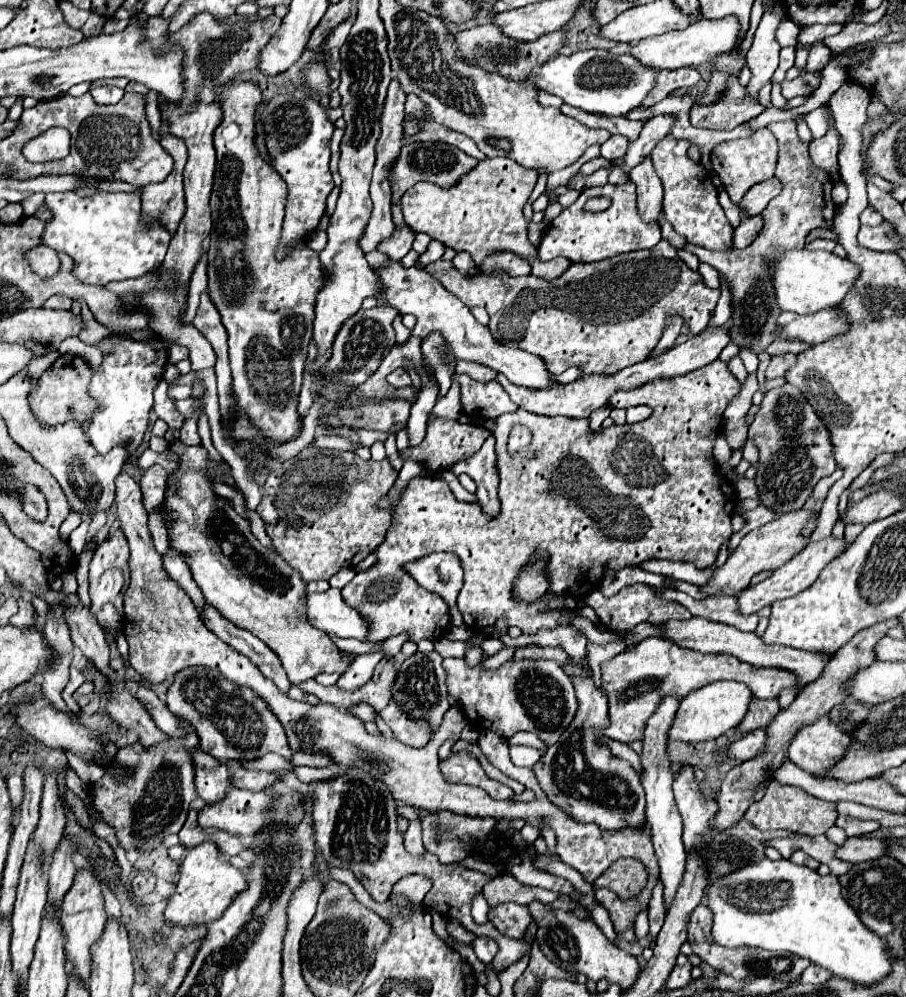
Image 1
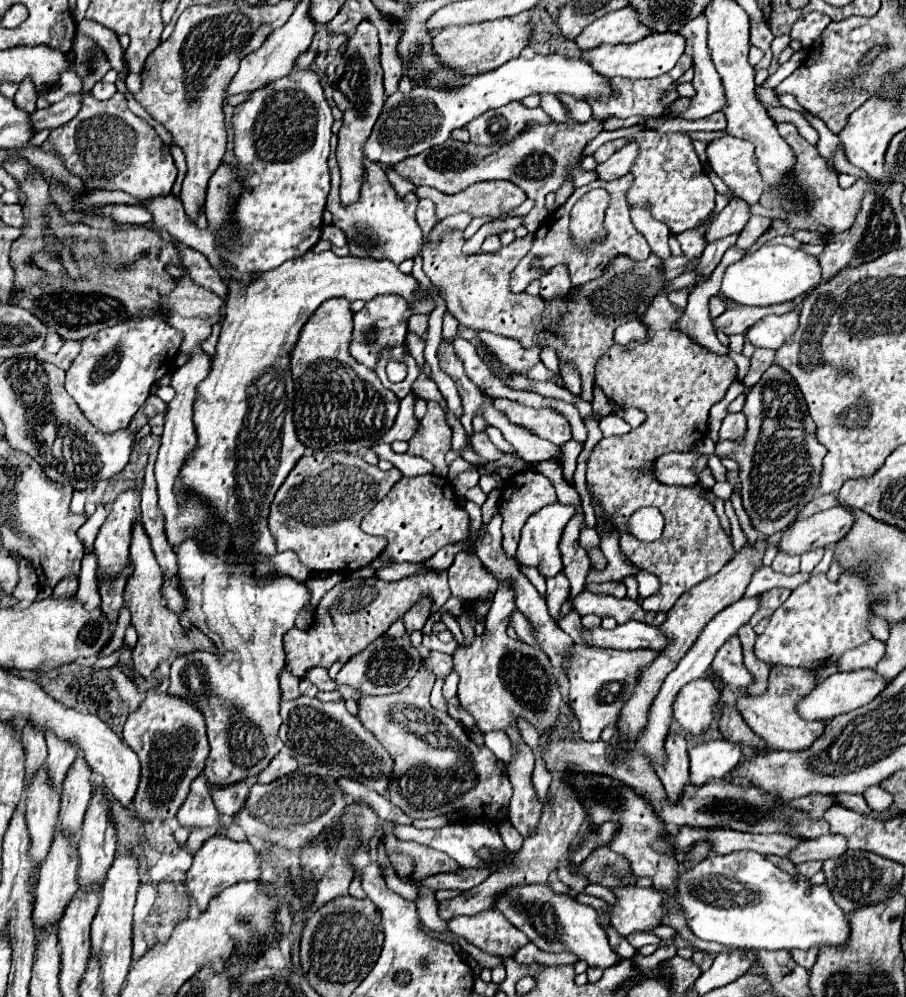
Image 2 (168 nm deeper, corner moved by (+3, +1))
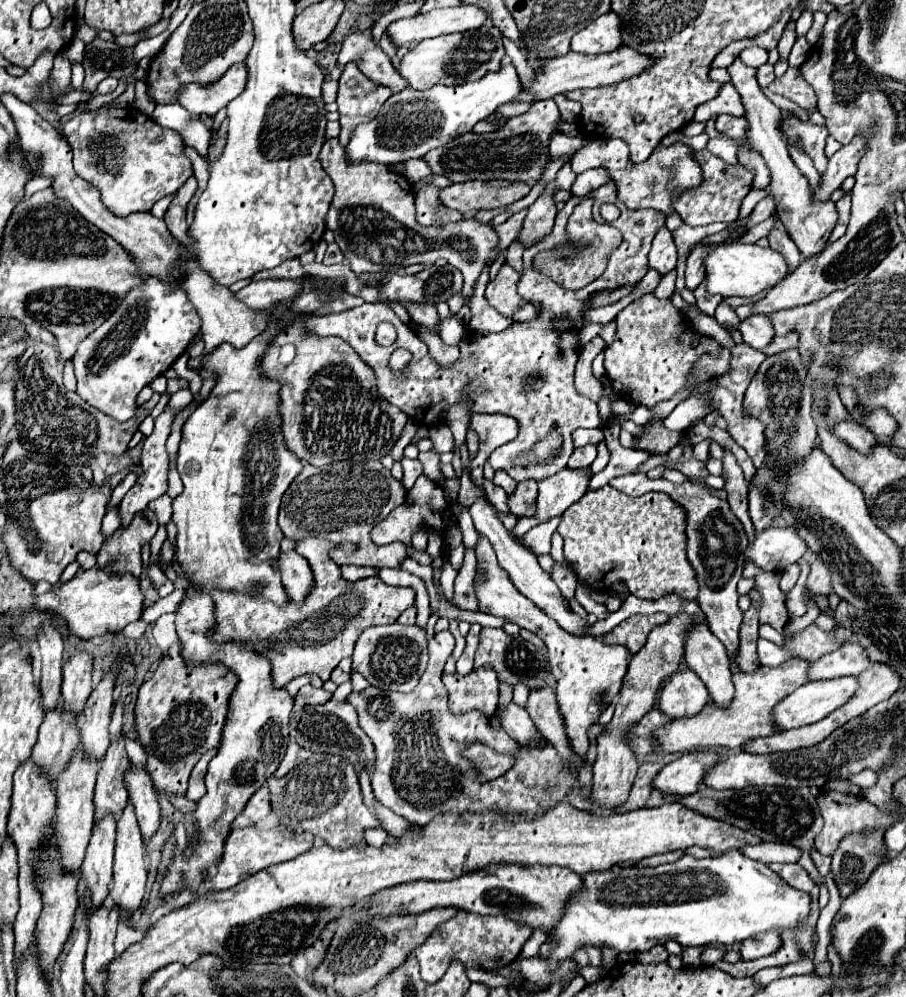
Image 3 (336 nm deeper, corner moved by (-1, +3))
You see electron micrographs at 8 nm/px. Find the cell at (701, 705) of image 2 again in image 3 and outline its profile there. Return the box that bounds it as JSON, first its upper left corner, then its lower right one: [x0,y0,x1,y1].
[658,669,708,717]

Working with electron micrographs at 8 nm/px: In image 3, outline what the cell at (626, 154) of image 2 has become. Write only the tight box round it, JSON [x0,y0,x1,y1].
[570,169,608,197]

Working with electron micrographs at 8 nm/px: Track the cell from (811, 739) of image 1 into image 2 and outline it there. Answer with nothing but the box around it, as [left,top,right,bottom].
[738,667,826,751]

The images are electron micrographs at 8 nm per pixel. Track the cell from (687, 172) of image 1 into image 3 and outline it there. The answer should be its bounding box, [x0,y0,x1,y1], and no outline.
[570,139,702,215]

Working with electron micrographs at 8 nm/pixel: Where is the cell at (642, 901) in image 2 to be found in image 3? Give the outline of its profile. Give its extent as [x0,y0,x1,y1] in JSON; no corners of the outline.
[546,849,810,973]

